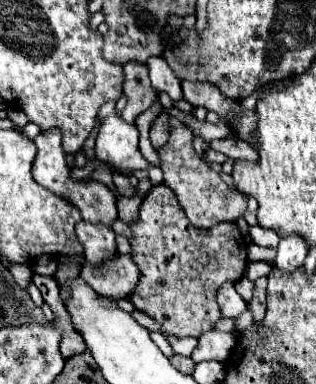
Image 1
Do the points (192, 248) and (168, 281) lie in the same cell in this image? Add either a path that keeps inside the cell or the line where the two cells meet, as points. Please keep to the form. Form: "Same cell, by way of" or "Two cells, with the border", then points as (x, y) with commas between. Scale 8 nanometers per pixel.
Same cell, by way of (194, 256)

